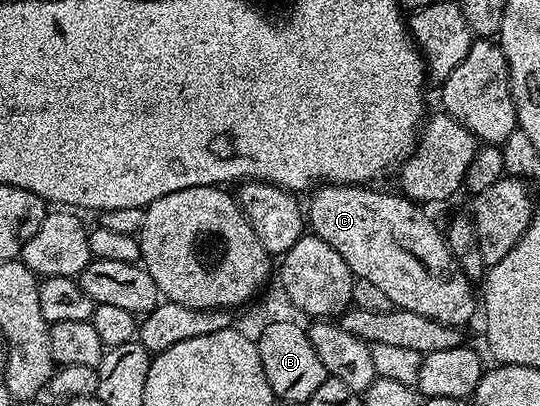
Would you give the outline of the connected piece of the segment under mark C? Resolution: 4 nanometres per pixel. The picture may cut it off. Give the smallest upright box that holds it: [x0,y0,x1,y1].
[304,183,476,327]

